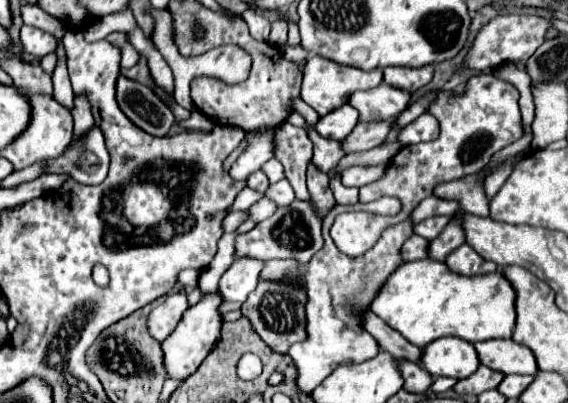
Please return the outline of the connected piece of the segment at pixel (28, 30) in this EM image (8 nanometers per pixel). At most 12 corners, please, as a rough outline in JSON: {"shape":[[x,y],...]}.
{"shape":[[23,25],[21,45],[27,53],[45,57],[57,49],[51,33]]}

